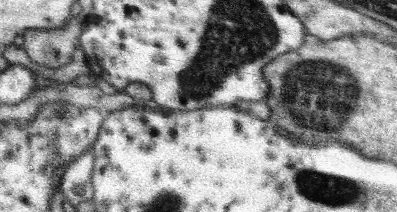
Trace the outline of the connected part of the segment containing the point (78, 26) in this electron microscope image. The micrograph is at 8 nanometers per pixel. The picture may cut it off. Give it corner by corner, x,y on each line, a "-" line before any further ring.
71,16
60,29
26,29
21,46
32,61
48,67
60,68
71,62
71,54
79,47
79,37
87,26
87,16

